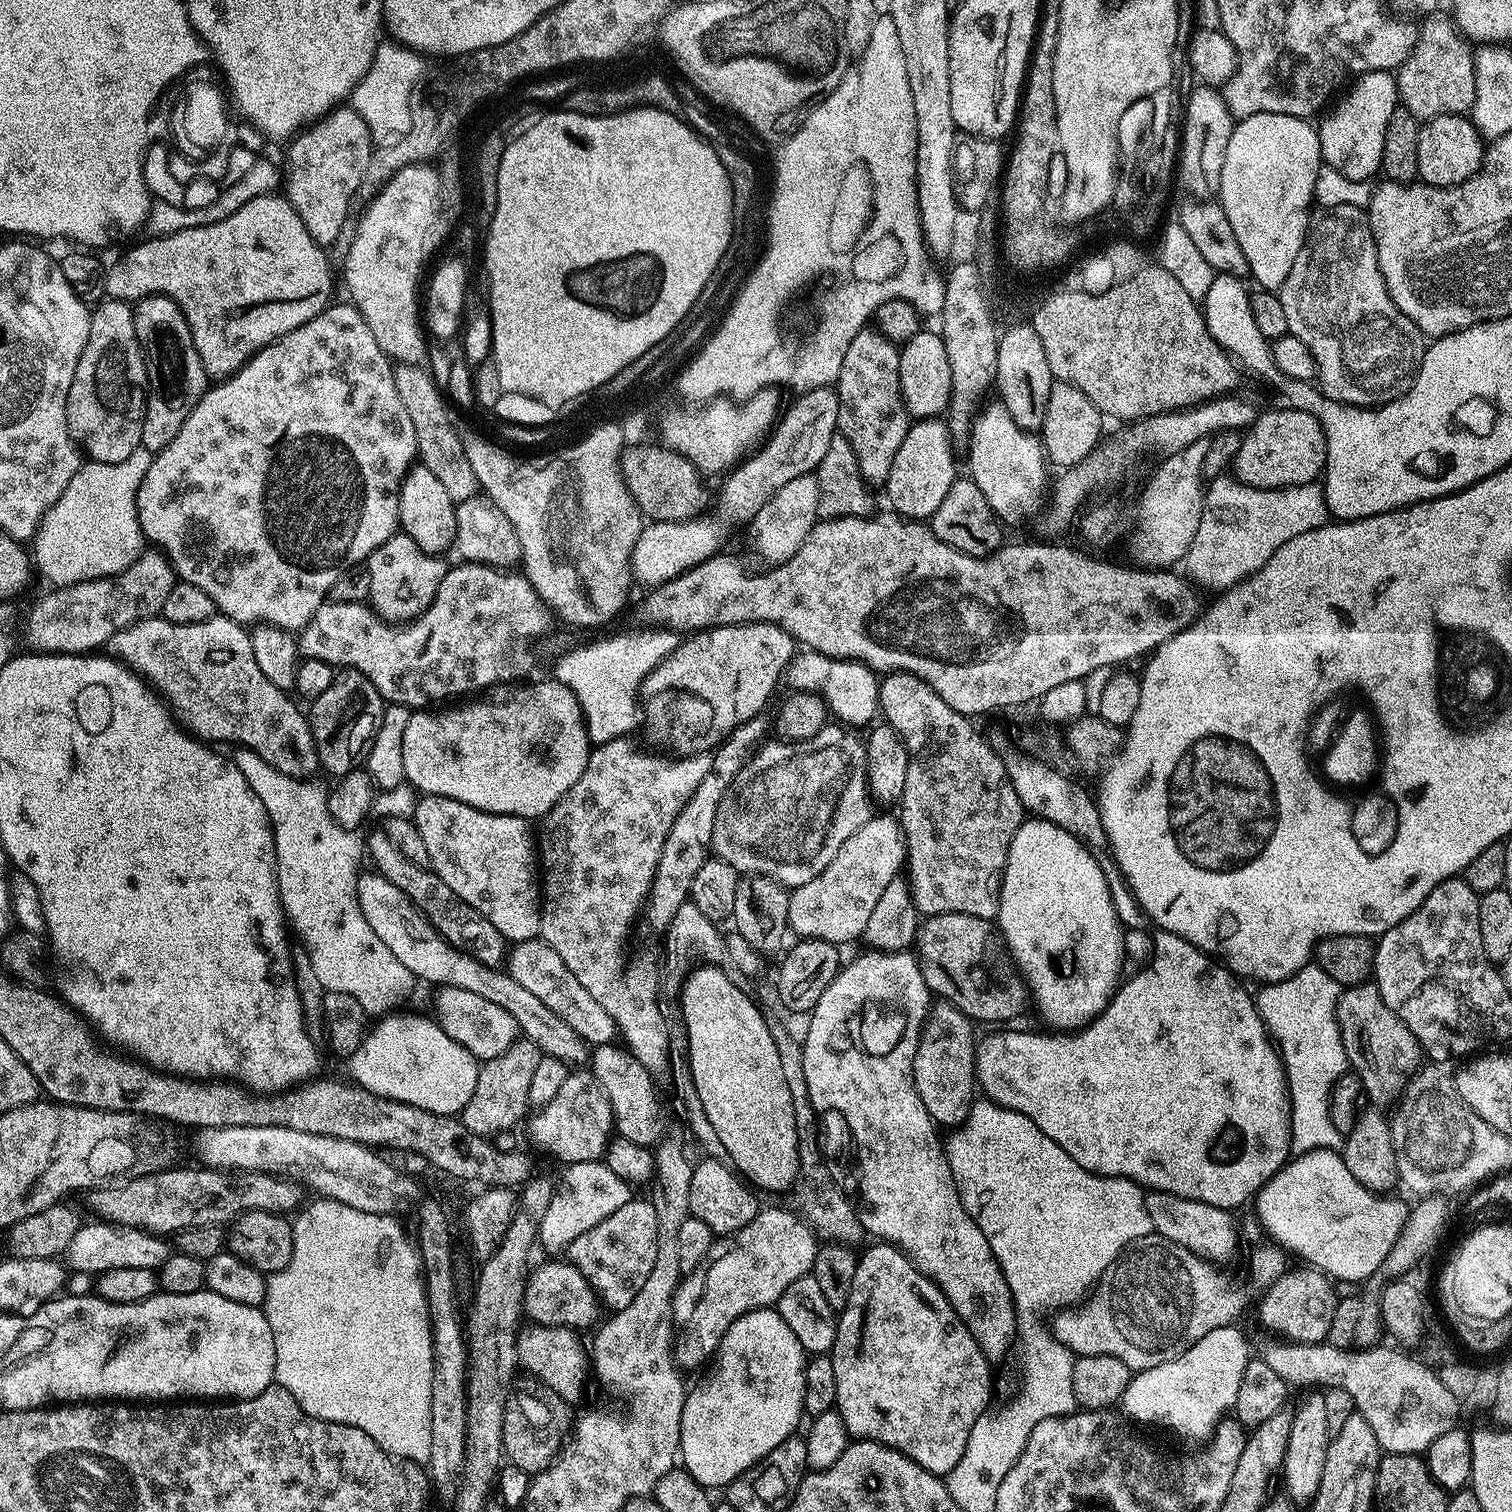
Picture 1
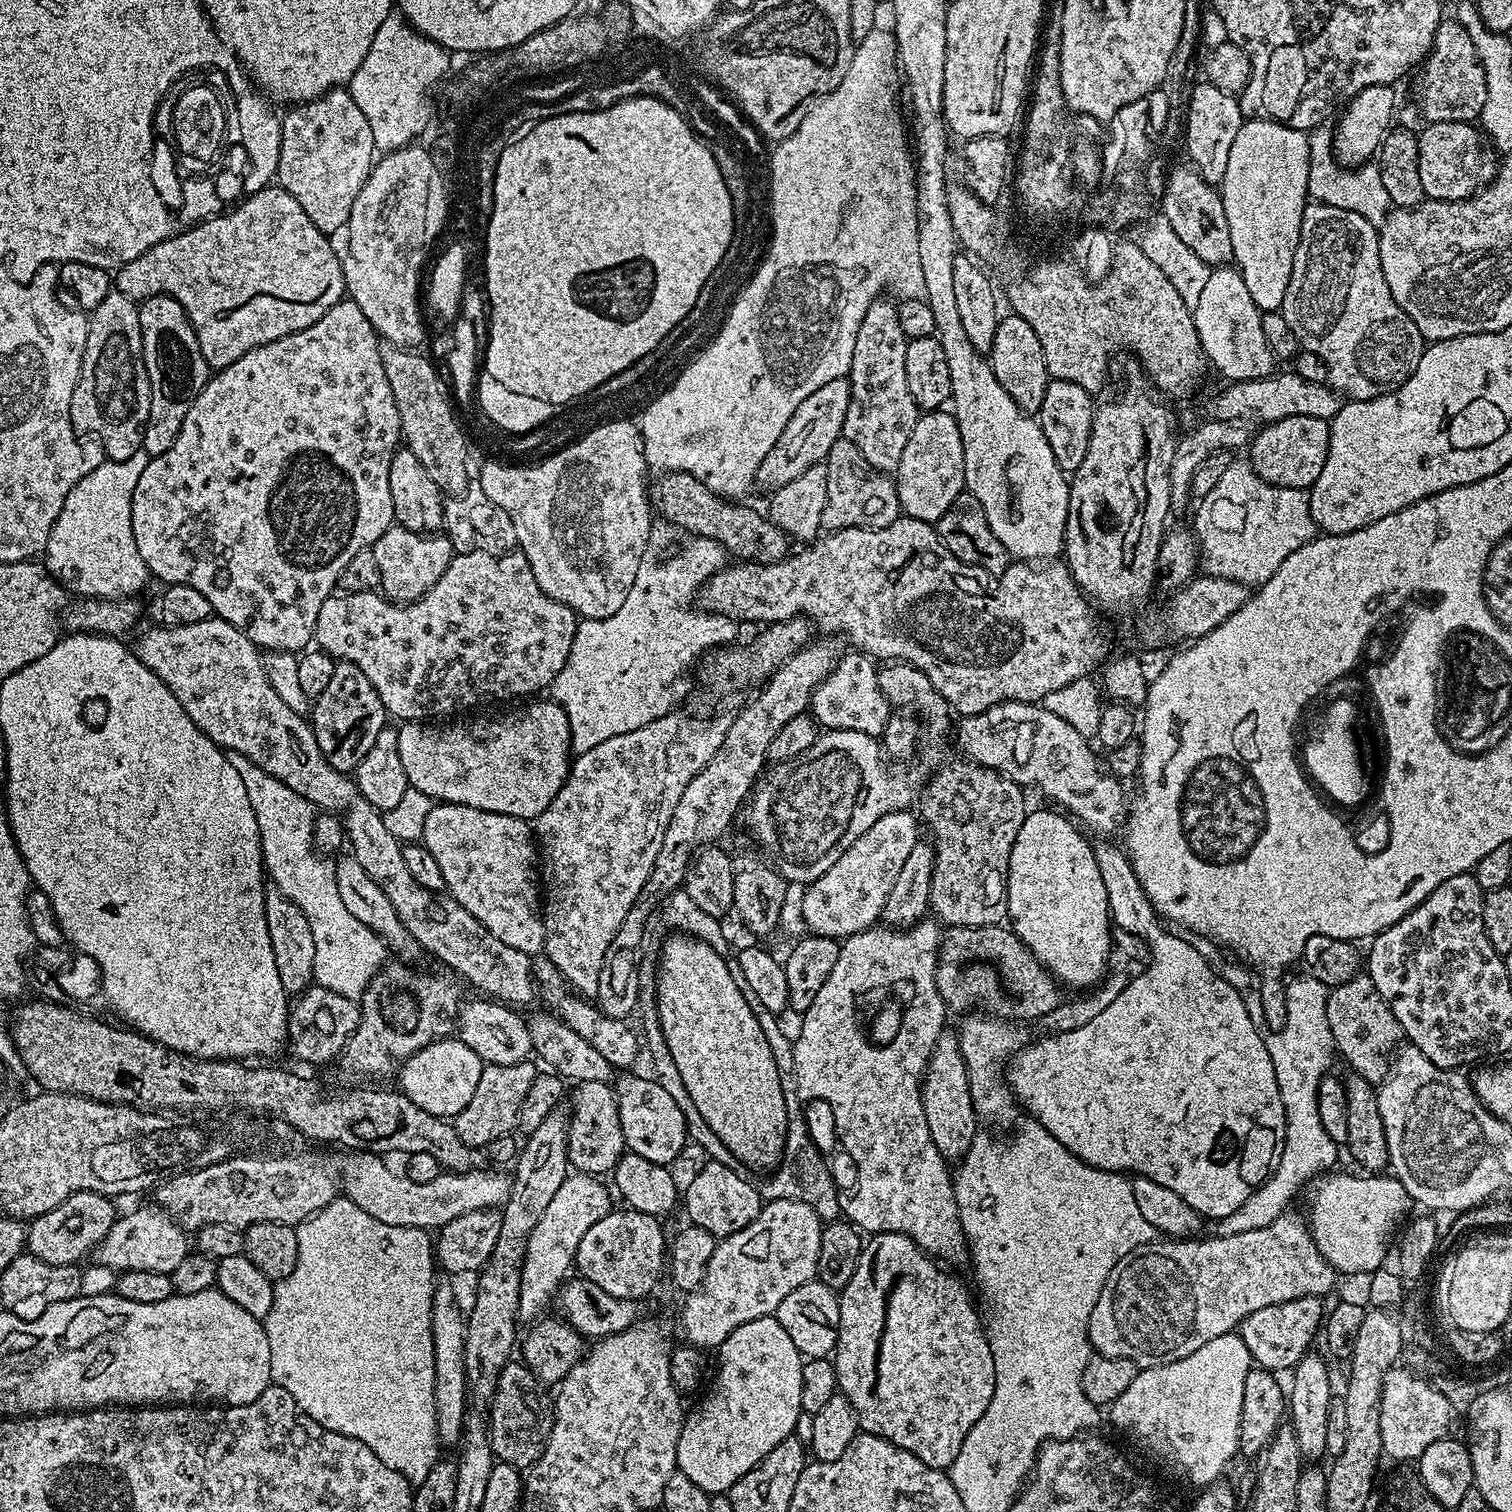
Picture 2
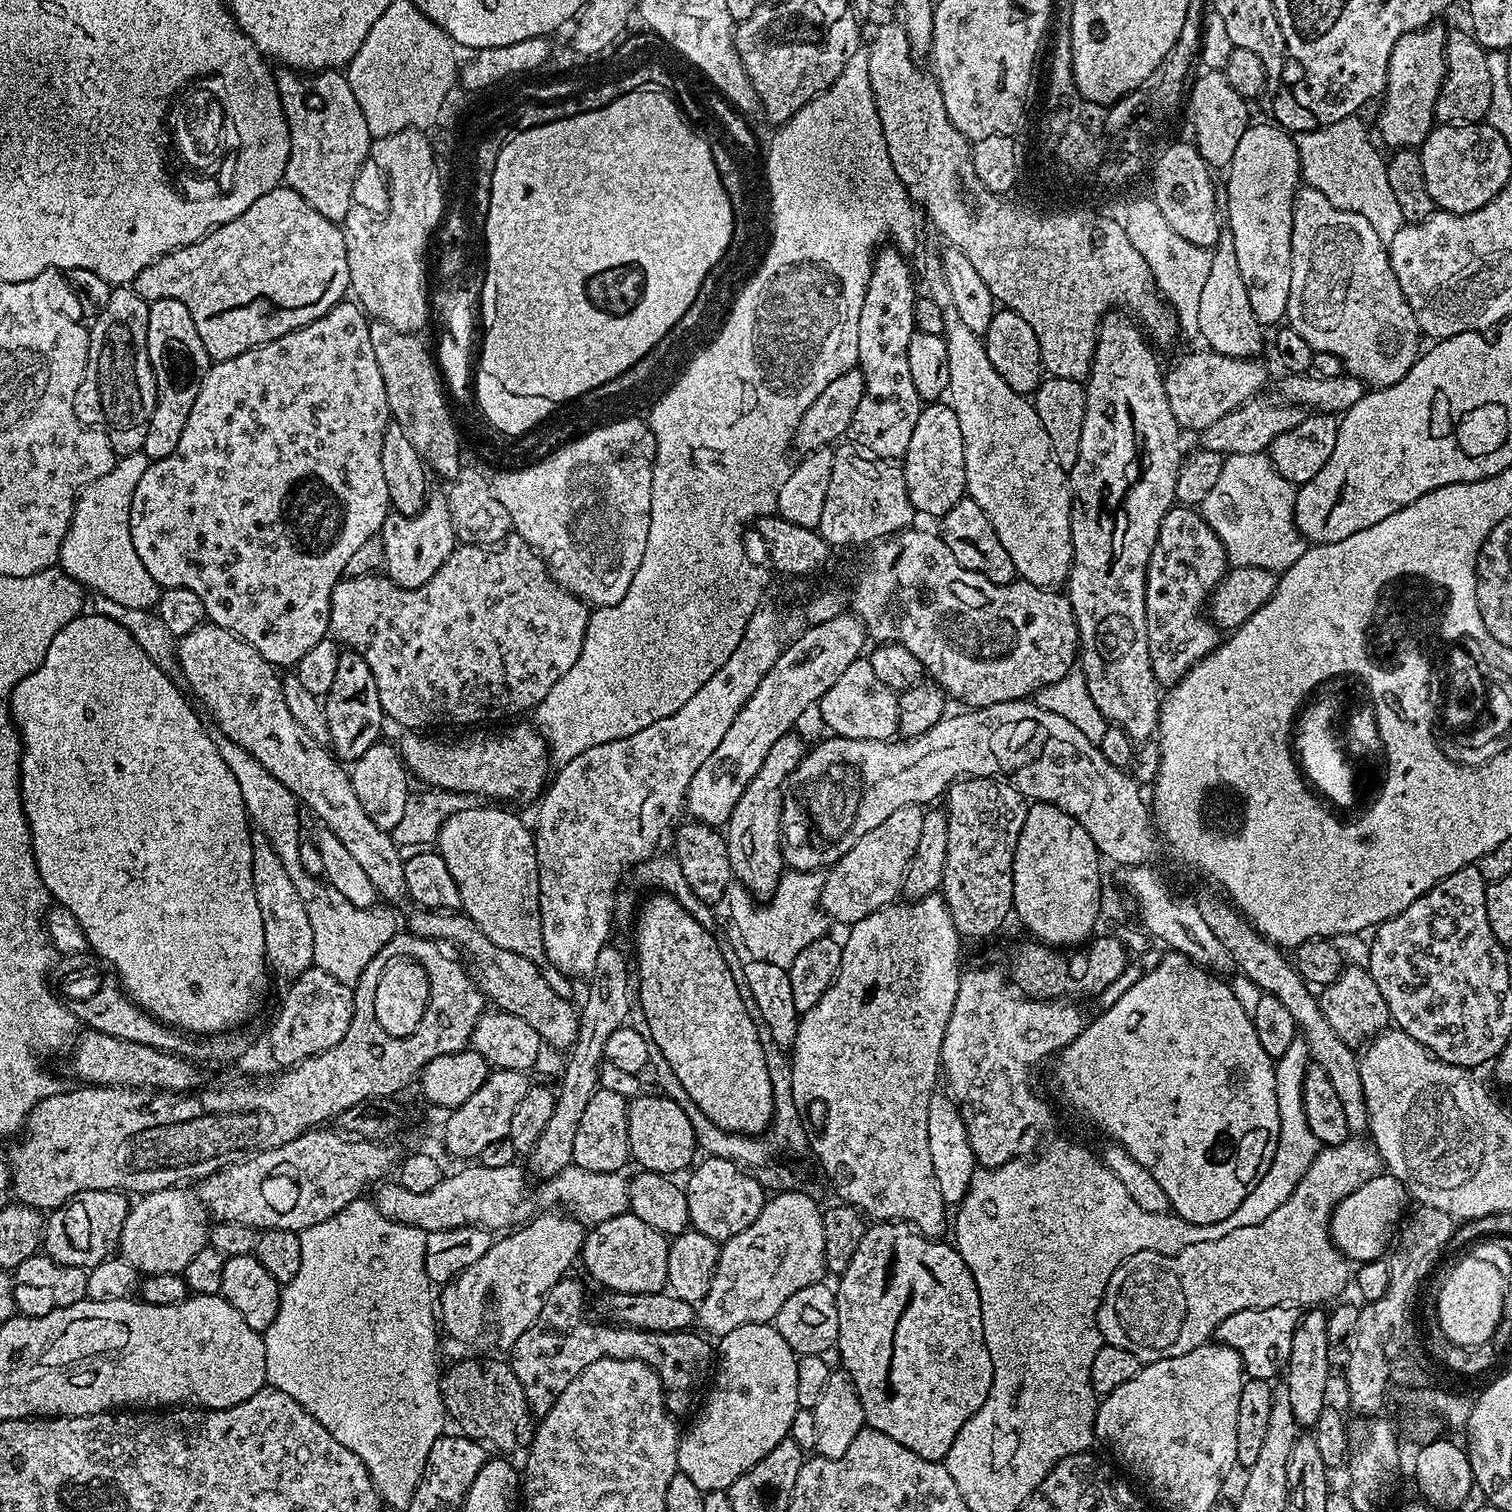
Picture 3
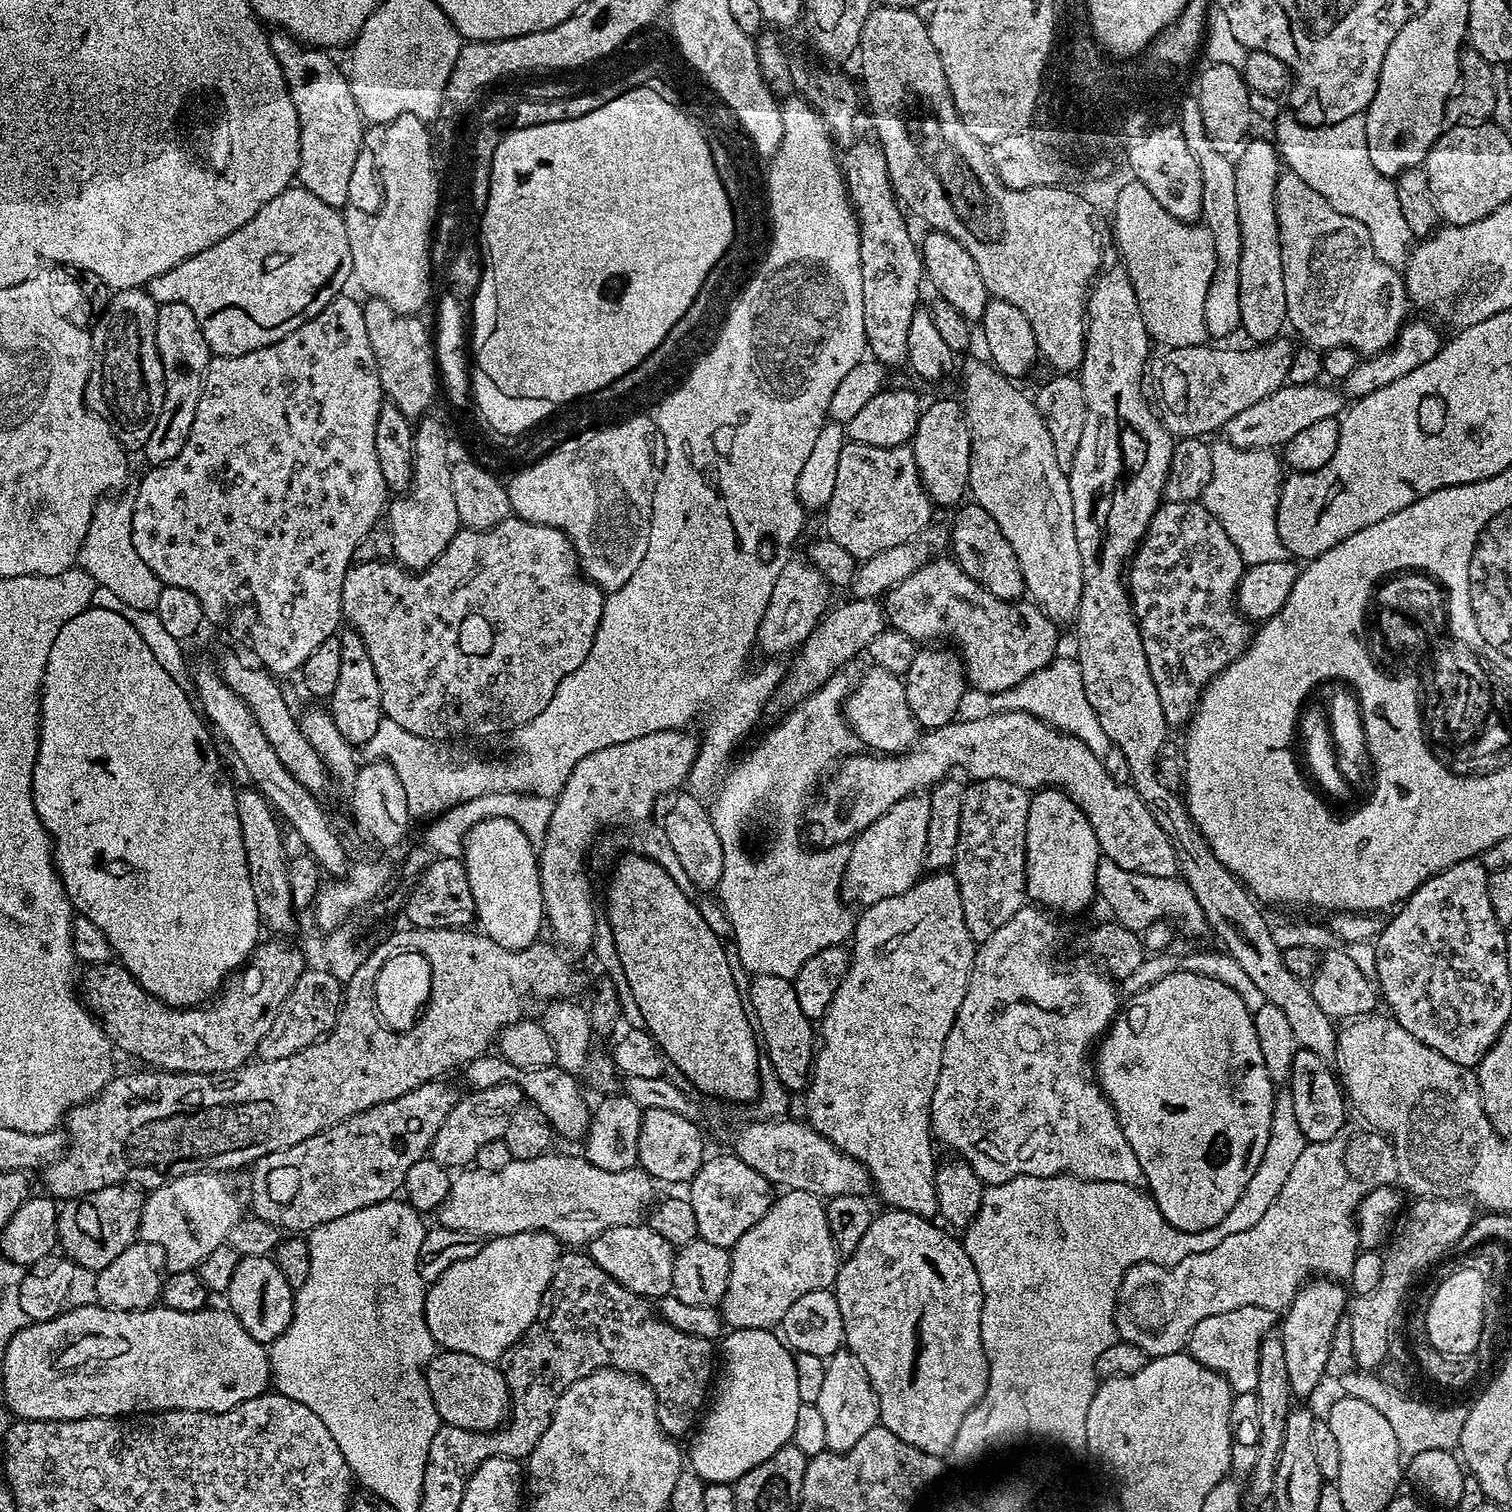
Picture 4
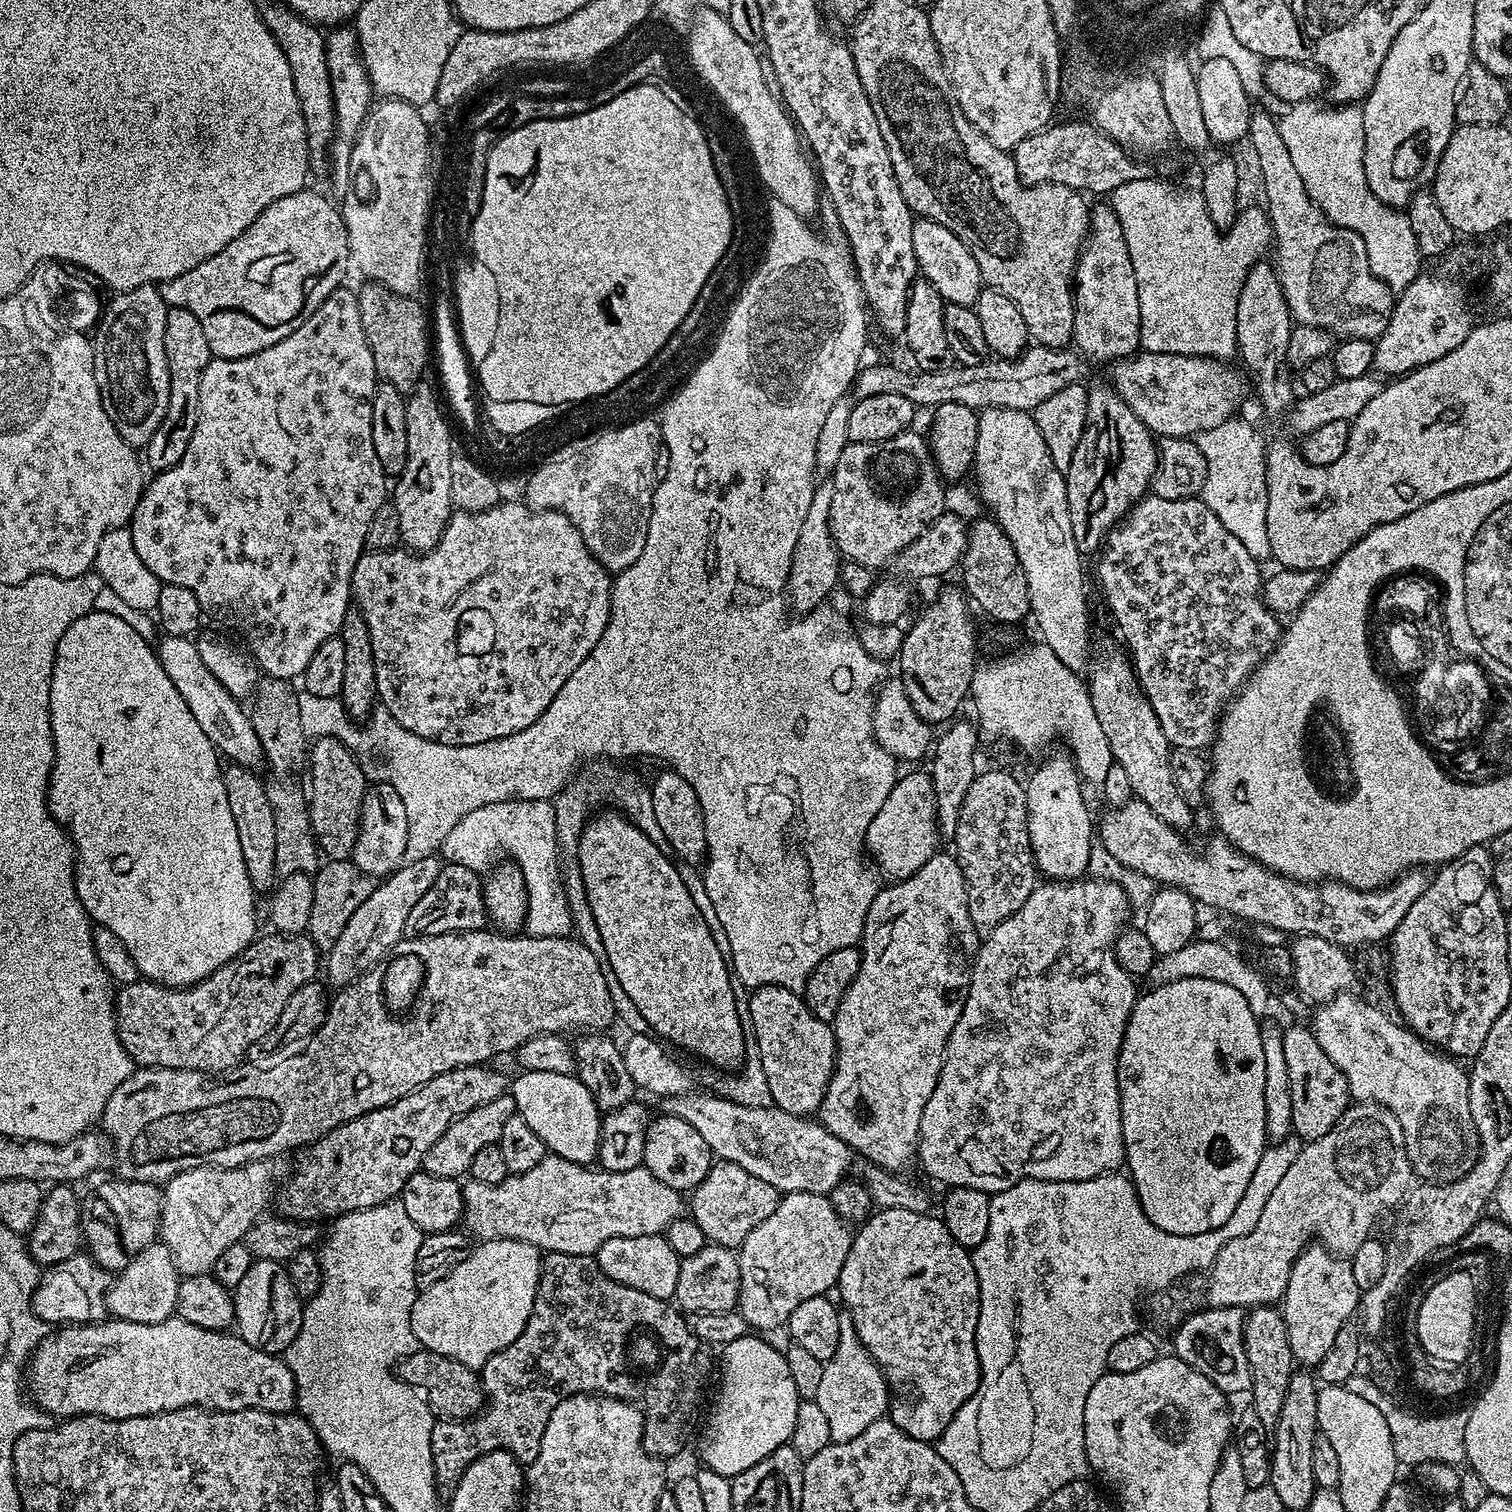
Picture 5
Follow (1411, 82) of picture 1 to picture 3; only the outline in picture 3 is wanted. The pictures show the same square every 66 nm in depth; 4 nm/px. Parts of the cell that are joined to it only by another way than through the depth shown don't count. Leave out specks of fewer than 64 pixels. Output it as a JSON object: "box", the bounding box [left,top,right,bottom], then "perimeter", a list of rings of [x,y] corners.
{"box":[1436,31,1490,124],"perimeter":[[[1449,31],[1444,47],[1444,84],[1436,99],[1436,120],[1441,124],[1479,124],[1490,110],[1490,66],[1488,52],[1471,31]]]}

